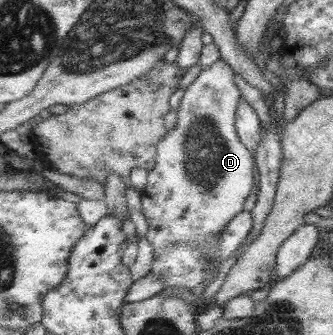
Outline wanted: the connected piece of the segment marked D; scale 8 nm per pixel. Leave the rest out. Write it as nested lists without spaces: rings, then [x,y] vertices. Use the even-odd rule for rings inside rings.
[[[224,59],[216,61],[207,71],[202,70],[184,90],[177,108],[177,127],[158,142],[157,165],[149,170],[147,187],[141,192],[144,215],[150,228],[146,238],[154,248],[154,256],[165,254],[175,243],[188,243],[200,247],[203,257],[215,258],[220,250],[217,236],[245,211],[245,201],[257,181],[256,158],[242,142],[236,128],[237,108],[242,97],[233,71]]]

